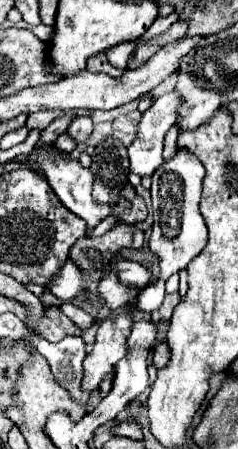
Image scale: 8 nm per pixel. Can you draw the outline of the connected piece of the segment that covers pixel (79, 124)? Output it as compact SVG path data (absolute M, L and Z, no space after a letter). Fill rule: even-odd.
M79 116L79 118L75 118L73 120L73 124L69 126L69 134L79 142L79 144L83 144L85 140L87 140L87 136L93 132L93 120L91 118L87 118L87 116Z

